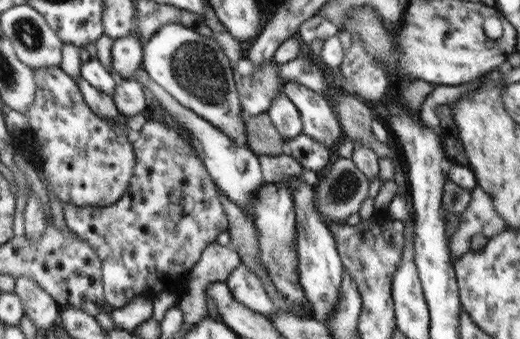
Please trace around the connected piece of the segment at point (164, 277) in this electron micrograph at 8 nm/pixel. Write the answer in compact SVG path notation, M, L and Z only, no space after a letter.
M149 120L134 136L132 146L136 157L134 172L125 193L115 203L101 208L63 205L68 229L86 241L102 261L104 296L113 308L123 307L145 291L177 292L184 287L185 277L200 260L203 250L229 227L217 186L196 154L185 129Z

